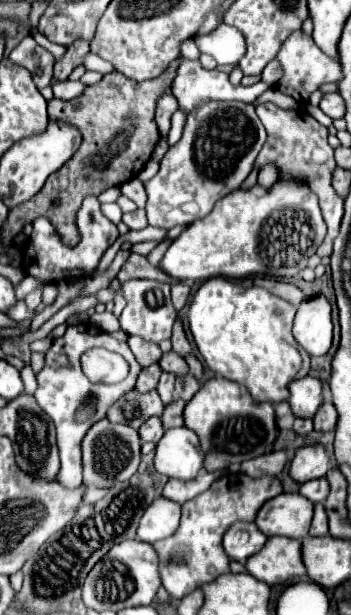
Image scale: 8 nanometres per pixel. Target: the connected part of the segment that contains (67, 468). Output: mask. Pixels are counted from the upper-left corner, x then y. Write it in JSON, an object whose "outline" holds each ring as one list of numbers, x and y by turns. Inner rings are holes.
{"outline":[[84,322,84,324,72,324,66,328,64,336,56,338,50,346,50,350,46,352,46,360,44,360,44,368,36,374,38,380,38,388,34,392,34,398,38,402,38,406,52,418,54,426,56,426,56,440,58,440,58,448,60,448,60,462,62,468,58,472,58,482,66,488,78,488,82,484,82,450,80,450,80,442,86,436,88,428,92,424,96,424,98,420,102,420,108,412,108,408,128,390,134,388,136,378,140,374,140,364,136,362,134,354,130,352,126,342,118,342,116,338,112,338,108,332,104,332,102,328],[90,348,104,348,110,352,118,352,124,356,124,360,130,364,130,374,126,380,106,386,106,384,94,384,90,382,82,368,80,368,80,356,90,350]]}

